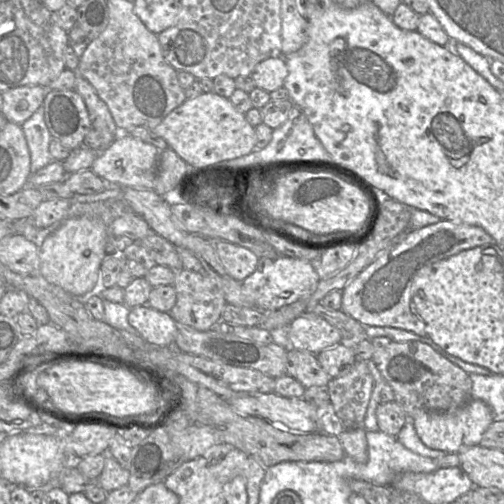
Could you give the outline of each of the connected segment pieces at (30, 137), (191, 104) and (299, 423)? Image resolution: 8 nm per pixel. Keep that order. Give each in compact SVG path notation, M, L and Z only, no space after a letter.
M43 105L20 126L29 148L32 175L53 161L49 152L52 136L45 123Z
M202 93L186 99L183 104L169 113L152 132L166 141L168 147L190 167L205 167L221 161L248 155L255 149L256 131L238 112L229 98L216 93Z
M275 392L248 396L238 397L227 400L232 408L239 414L244 416L260 417L267 422L282 423L284 426L290 428L290 433L305 434L318 432L317 430L317 407L311 405L301 398L286 398L276 394Z

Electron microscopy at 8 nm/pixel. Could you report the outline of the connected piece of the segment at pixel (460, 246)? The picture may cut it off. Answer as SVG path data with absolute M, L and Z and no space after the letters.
M440 220L419 229L408 229L390 248L378 255L370 265L345 286L342 291L341 310L365 327L392 327L413 332L419 336L426 336L425 324L415 313L412 302L412 283L417 273L425 266L456 255L461 251L491 243L494 243L493 238L483 228L450 220Z

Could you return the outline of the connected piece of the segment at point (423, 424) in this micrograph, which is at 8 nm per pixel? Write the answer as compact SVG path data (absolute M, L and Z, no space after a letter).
M471 399L464 406L445 412L418 412L411 418L423 444L446 453L458 453L463 448L479 445L483 434L494 420L495 417L489 406L478 399Z

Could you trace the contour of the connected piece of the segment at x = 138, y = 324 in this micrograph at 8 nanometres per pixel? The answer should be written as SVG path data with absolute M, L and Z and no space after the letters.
M147 304L137 306L131 308L128 322L149 343L162 347L174 345L178 323L169 312L157 311Z

